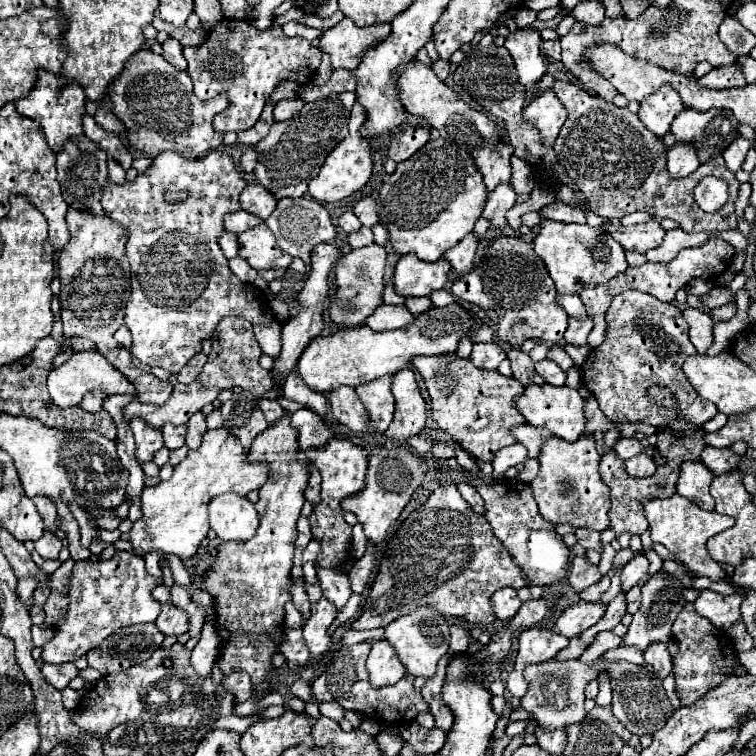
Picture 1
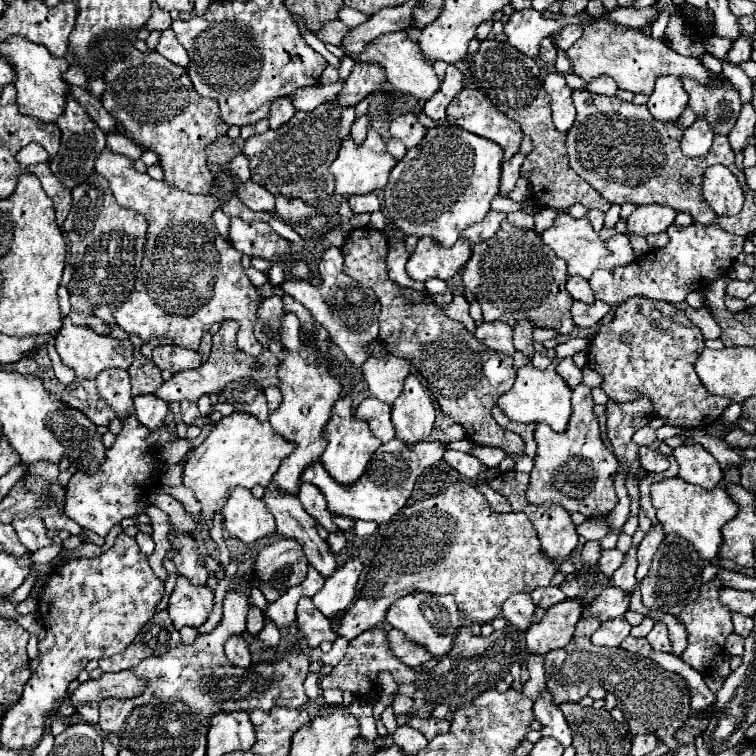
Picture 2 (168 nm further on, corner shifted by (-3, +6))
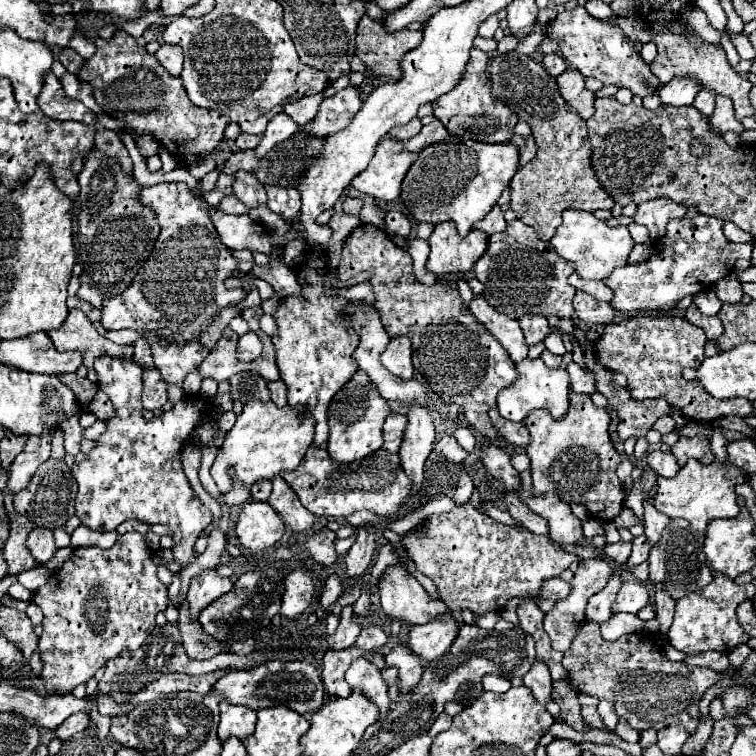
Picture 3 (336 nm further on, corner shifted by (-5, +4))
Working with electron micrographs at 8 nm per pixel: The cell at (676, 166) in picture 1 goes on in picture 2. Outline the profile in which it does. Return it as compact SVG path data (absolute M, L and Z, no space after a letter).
M696 119L694 125L688 127L682 137L682 151L688 157L704 157L704 153L708 153L710 145L712 145L712 139L714 139L714 133L712 133L708 121Z

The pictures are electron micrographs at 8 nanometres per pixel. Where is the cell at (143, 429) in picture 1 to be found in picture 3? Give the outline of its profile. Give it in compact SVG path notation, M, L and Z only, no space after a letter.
M146 369L144 375L144 391L142 391L142 405L148 411L160 411L162 405L168 401L166 397L166 383L162 381L160 373L156 369Z

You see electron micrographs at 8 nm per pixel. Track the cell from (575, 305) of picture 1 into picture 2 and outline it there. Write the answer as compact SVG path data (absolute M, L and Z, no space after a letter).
M568 277L566 289L576 301L584 301L584 303L594 301L594 293L592 293L592 289L584 277Z

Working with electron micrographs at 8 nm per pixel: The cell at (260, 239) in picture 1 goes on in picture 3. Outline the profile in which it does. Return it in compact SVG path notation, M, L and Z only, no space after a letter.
M214 211L212 223L226 247L250 249L252 253L260 251L264 255L272 253L270 231L250 219L250 215L226 215L222 211Z

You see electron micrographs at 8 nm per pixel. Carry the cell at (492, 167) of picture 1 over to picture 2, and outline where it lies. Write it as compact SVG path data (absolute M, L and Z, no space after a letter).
M460 59L454 63L456 69L464 75L464 89L450 101L446 115L448 115L448 123L456 125L460 129L466 129L474 135L486 137L490 141L496 141L502 149L504 149L504 159L510 159L518 149L520 149L520 141L522 141L522 129L516 121L508 119L502 111L498 111L478 89L476 85L470 81L470 63L466 59Z

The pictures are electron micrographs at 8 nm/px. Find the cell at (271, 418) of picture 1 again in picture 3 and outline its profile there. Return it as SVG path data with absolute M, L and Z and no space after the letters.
M282 381L268 383L268 389L270 389L272 403L278 405L278 407L284 407L286 405L286 387L282 387Z

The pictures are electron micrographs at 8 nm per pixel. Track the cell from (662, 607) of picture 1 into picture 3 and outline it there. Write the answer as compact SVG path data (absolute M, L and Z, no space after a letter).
M684 519L670 521L666 531L662 533L662 539L650 551L650 557L648 557L650 579L648 579L648 583L652 587L662 583L662 589L674 601L682 599L684 595L688 595L692 591L702 591L702 587L712 581L712 571L708 569L702 545L704 545L704 537L698 535Z

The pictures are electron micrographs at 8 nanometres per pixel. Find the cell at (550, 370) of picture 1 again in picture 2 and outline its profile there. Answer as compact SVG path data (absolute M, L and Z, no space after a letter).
M566 357L566 359L556 367L556 371L558 371L558 375L566 381L566 385L568 385L570 389L574 389L576 385L582 383L582 369L576 367L576 363L572 361L572 357Z

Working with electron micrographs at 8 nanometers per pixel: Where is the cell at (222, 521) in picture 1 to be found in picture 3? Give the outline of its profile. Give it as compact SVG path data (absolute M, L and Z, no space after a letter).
M246 501L236 517L236 535L252 551L272 547L282 539L286 527L278 513L264 501Z

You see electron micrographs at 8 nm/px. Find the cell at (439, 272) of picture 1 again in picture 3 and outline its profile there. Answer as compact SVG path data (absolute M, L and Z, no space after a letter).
M440 223L428 239L430 255L426 269L434 275L470 271L486 251L486 239L488 235L482 235L482 231L470 231L464 239L458 239L454 223Z

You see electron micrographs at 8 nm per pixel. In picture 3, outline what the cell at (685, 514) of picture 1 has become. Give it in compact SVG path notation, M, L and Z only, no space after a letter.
M690 459L676 477L658 477L658 495L654 499L654 507L670 519L686 519L698 533L706 533L712 519L736 517L740 513L734 487L742 481L746 481L746 475L734 465L722 467L716 461L712 465L702 465L696 463L696 459Z

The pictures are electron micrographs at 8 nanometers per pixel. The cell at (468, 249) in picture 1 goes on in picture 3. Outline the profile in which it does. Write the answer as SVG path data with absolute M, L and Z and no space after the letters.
M496 205L482 221L474 223L474 229L486 233L486 235L492 235L496 231L504 231L506 229L506 219L504 219L504 213L500 211L500 207Z

